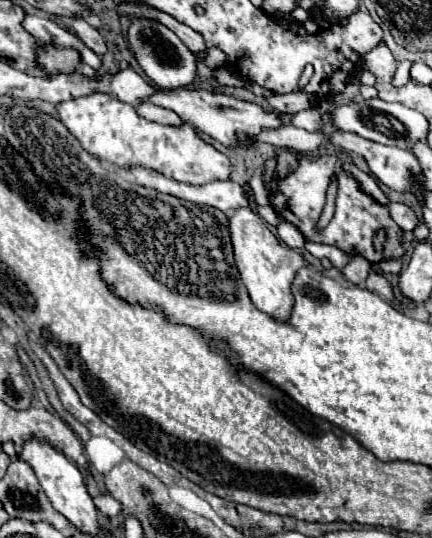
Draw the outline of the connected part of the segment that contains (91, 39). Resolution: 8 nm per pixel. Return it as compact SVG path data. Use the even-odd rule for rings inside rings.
M73 18L71 20L73 30L77 32L77 36L97 54L97 56L105 56L107 54L107 44L103 40L103 36L85 20L85 18Z

